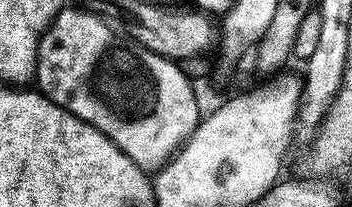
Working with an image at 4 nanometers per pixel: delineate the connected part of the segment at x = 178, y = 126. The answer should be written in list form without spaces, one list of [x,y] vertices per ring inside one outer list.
[[[168,62],[160,64],[160,85],[154,88],[156,105],[153,108],[152,105],[145,107],[143,116],[135,116],[132,120],[112,116],[112,112],[105,110],[104,104],[100,104],[100,100],[86,98],[82,94],[76,96],[76,102],[70,102],[67,109],[79,116],[87,127],[94,128],[103,136],[107,136],[138,167],[145,170],[151,170],[151,168],[159,170],[172,160],[194,134],[196,127],[193,126],[192,120],[199,123],[202,119],[201,105],[192,108],[192,99],[196,96],[188,96],[188,87],[193,84],[193,81],[184,84],[184,80],[180,80],[183,73],[185,73],[185,69],[179,63],[172,68],[168,68]]]

